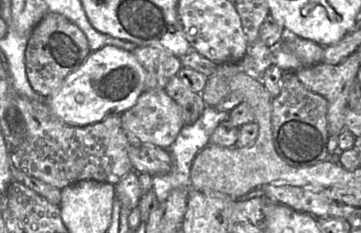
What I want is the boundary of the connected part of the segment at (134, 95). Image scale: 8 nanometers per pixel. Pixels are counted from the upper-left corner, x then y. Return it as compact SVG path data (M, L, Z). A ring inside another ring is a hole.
M104 46L93 51L46 101L52 112L71 126L87 126L132 108L145 91L146 73L130 51Z

